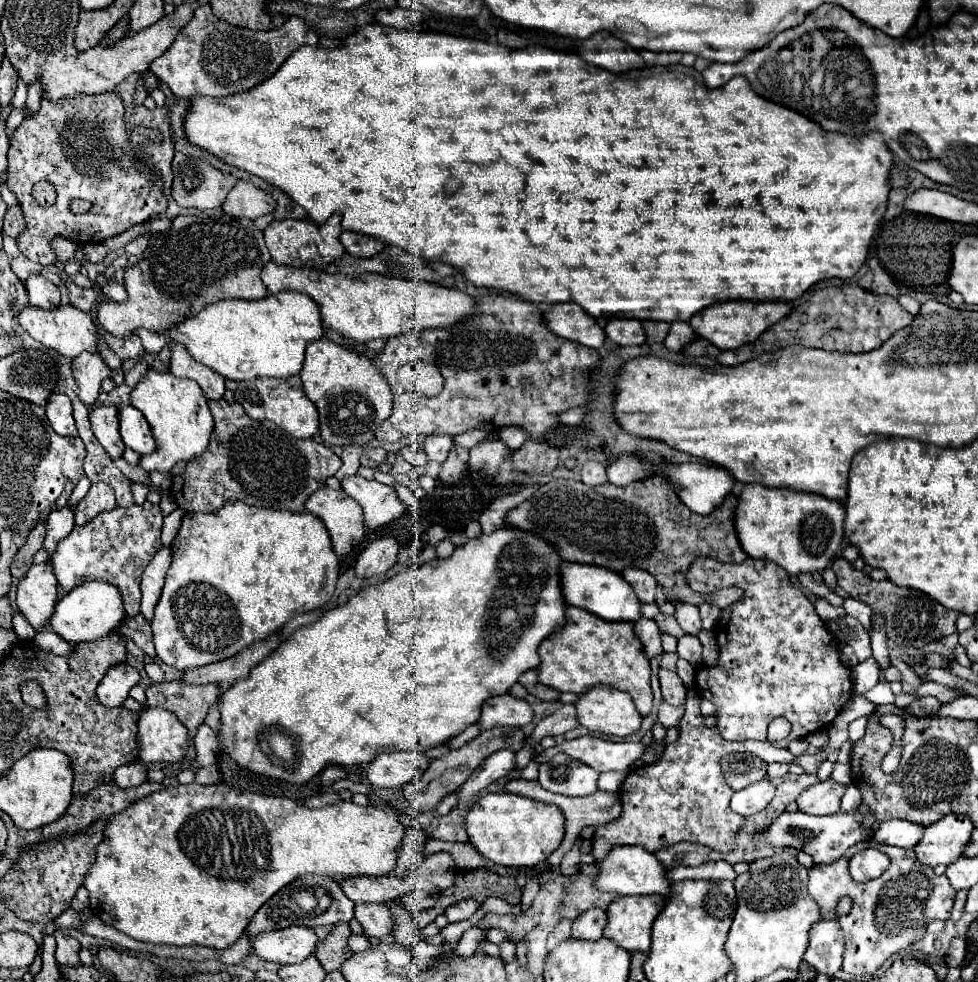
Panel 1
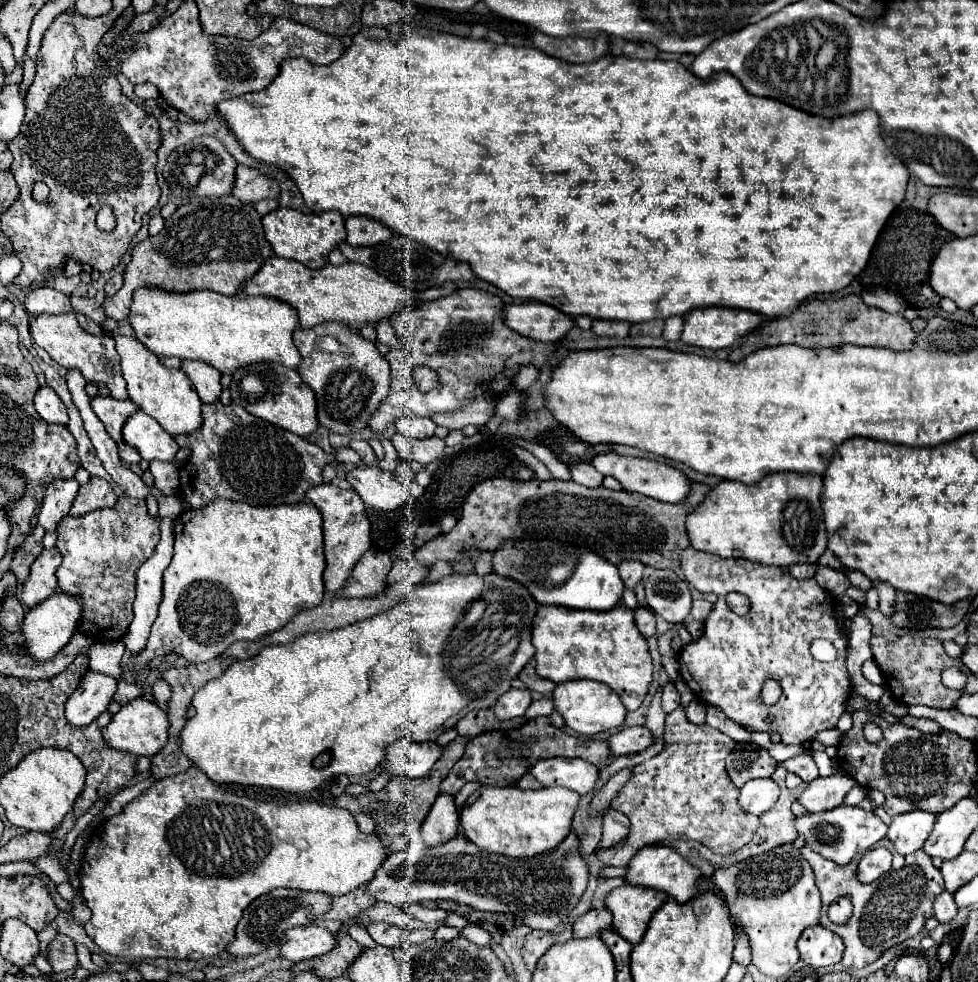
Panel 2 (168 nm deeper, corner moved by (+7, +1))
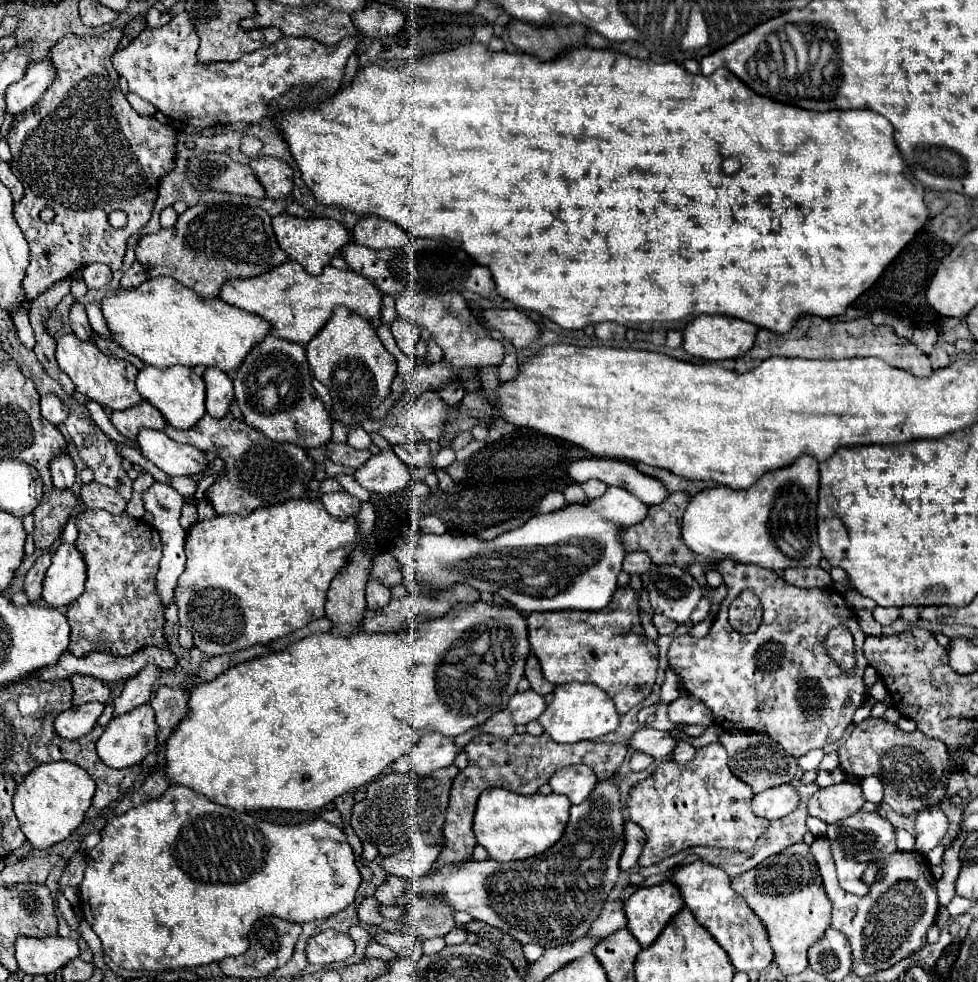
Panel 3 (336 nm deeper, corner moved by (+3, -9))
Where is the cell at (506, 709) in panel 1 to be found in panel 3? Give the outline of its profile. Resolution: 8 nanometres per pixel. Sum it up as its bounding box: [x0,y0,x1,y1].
[508,690,546,724]

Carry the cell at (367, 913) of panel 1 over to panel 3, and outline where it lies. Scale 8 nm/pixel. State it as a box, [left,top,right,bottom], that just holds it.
[376,932,422,961]

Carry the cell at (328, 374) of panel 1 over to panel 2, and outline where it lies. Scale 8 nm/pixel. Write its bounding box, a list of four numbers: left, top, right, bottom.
[294,322,390,434]

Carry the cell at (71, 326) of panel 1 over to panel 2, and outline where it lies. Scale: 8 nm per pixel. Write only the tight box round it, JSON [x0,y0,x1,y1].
[30,312,128,400]

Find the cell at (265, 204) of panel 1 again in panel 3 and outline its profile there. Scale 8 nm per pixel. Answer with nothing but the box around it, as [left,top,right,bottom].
[250,158,292,200]

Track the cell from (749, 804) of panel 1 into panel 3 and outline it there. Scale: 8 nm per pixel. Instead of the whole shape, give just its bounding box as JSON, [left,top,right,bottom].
[752,784,798,820]

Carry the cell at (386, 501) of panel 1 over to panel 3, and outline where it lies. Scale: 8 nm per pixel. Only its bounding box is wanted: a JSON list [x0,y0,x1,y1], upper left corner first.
[354,450,412,496]

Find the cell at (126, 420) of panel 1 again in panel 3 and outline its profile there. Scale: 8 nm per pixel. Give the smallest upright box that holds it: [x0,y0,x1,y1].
[136,430,208,476]

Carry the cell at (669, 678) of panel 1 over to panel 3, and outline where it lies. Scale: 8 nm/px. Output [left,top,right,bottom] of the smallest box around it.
[668,694,714,728]

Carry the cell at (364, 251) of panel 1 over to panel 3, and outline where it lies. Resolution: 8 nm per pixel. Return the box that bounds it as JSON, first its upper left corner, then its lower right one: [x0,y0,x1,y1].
[352,216,410,250]

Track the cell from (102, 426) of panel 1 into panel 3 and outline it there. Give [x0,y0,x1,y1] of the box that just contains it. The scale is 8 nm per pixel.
[110,402,166,440]

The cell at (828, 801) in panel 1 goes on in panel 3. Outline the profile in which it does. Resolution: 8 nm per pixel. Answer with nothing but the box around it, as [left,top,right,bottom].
[808,780,864,824]

